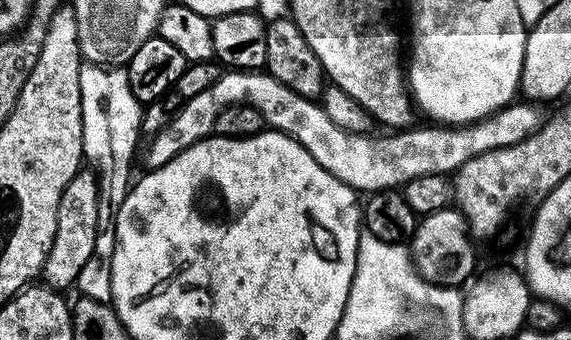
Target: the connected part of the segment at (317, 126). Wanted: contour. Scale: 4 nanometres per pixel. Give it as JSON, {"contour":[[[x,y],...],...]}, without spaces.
{"contour":[[[229,69],[210,87],[193,95],[181,107],[181,112],[166,127],[157,131],[157,136],[145,151],[146,168],[162,167],[183,149],[195,145],[201,139],[214,134],[219,113],[225,107],[245,105],[252,107],[270,128],[290,135],[327,173],[343,181],[358,193],[372,193],[400,188],[407,181],[424,175],[444,175],[457,171],[471,157],[479,153],[491,153],[491,149],[503,149],[507,145],[519,145],[532,135],[543,122],[538,108],[529,101],[514,101],[507,107],[500,107],[486,119],[464,125],[428,125],[419,131],[401,129],[389,133],[386,139],[371,139],[367,133],[344,131],[331,117],[327,117],[320,102],[295,93],[268,73],[250,73],[248,70]]]}

